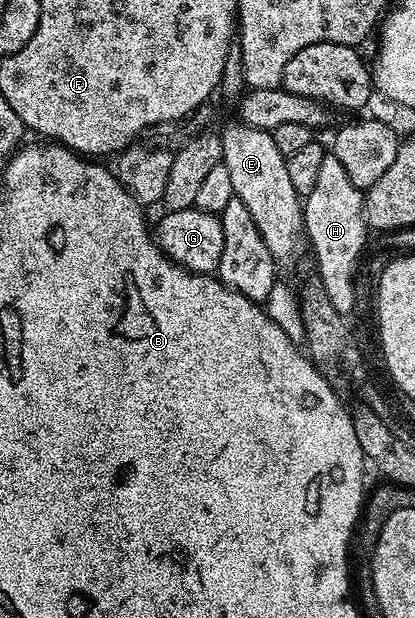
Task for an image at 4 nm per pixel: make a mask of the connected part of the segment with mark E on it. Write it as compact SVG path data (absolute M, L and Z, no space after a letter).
M234 121L221 131L223 161L221 166L229 169L235 198L245 201L245 207L257 224L257 233L265 237L265 245L280 268L291 267L298 261L304 247L303 204L293 181L289 181L287 156L277 149L269 131L250 127L245 122Z

